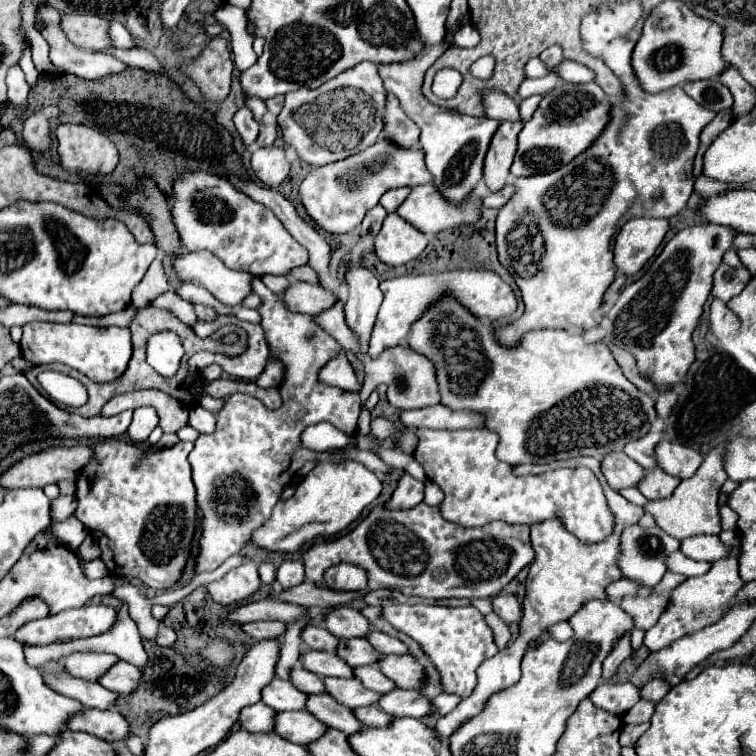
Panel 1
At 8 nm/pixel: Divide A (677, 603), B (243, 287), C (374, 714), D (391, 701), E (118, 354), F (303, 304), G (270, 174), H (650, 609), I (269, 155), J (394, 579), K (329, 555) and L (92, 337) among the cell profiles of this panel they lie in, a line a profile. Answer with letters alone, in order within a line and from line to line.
A
B
C
D
E L
F
G I
H
J K

